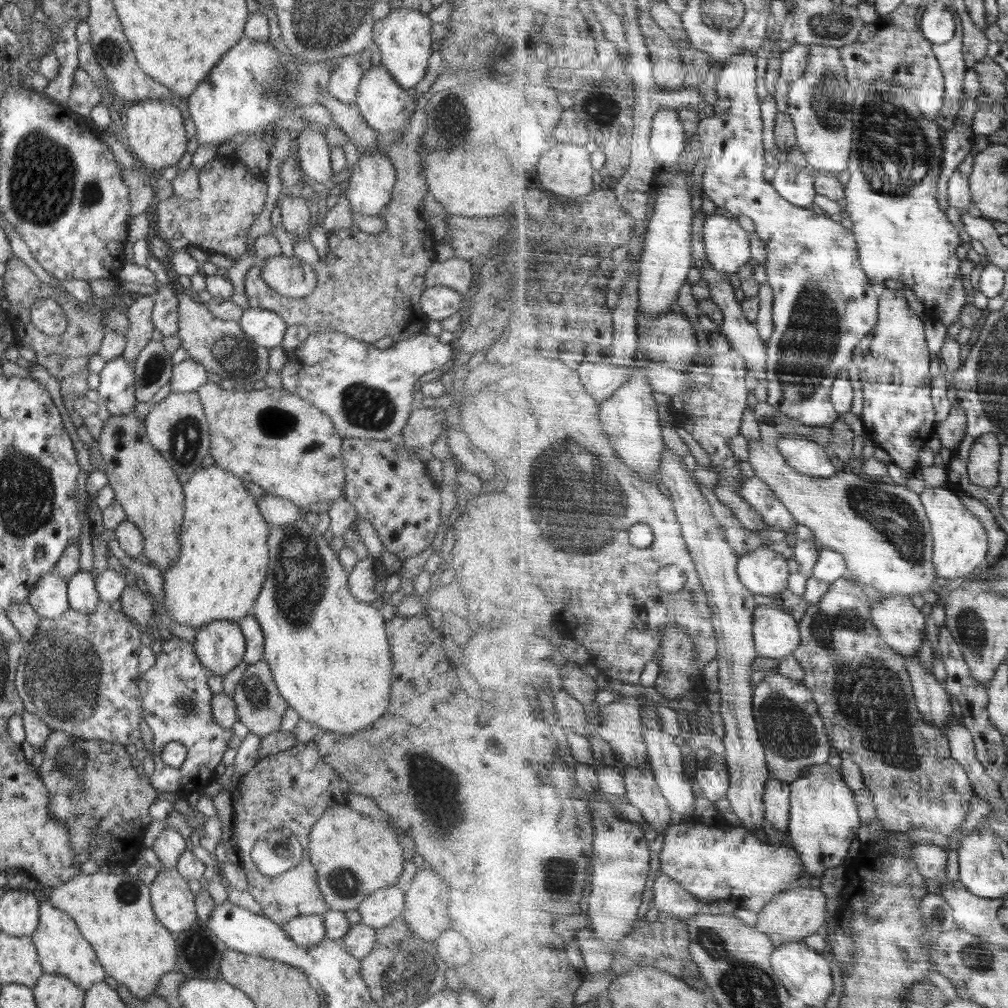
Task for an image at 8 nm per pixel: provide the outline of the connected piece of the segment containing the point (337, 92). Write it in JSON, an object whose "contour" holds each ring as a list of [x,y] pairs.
{"contour":[[[355,56],[338,59],[337,68],[331,73],[328,91],[346,104],[355,104],[358,88],[363,78],[360,61]]]}

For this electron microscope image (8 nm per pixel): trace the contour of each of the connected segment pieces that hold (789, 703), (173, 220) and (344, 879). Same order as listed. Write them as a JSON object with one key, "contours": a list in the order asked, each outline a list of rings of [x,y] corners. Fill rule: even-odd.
{"contours":[[[[777,670],[769,671],[755,688],[754,705],[762,742],[766,744],[774,779],[793,784],[808,768],[830,760],[830,739],[825,718],[810,687]]],[[[217,154],[199,170],[199,184],[200,192],[194,200],[182,200],[172,194],[170,198],[158,202],[159,232],[174,251],[194,246],[205,252],[232,256],[237,261],[247,252],[248,230],[264,208],[267,184],[248,169],[236,154]]],[[[348,805],[328,808],[316,821],[308,836],[308,854],[316,869],[316,880],[322,897],[331,910],[346,913],[358,910],[359,905],[380,888],[394,886],[399,881],[404,868],[404,853],[397,834],[391,828],[390,821],[373,820],[365,813],[351,809]]]]}

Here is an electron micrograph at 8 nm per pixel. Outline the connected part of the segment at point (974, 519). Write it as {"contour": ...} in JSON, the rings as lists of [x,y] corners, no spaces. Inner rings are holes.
{"contour":[[[928,487],[921,498],[933,523],[936,540],[934,563],[937,565],[938,576],[954,579],[972,574],[976,568],[985,566],[990,553],[988,529],[982,519],[966,506],[956,489]]]}

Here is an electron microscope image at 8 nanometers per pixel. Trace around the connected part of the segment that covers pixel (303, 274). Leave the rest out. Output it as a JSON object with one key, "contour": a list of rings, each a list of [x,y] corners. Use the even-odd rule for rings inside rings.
{"contour":[[[272,256],[259,262],[261,280],[288,298],[310,296],[316,288],[314,266],[298,257]]]}

